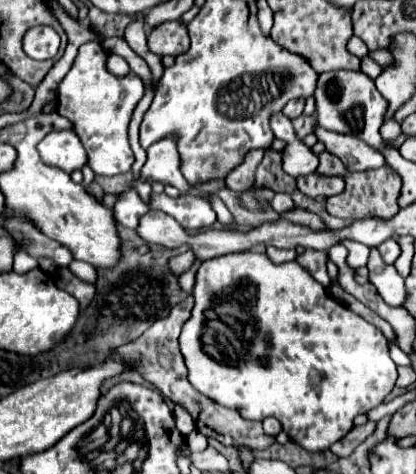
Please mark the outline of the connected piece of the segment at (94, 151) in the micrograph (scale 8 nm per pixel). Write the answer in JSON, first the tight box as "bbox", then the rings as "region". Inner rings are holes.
{"bbox":[56,41,144,175],"region":[[[100,41],[84,43],[78,49],[72,69],[68,71],[68,75],[62,79],[62,83],[58,87],[58,107],[56,107],[60,115],[68,117],[74,123],[74,131],[80,137],[80,141],[88,153],[88,163],[96,175],[116,175],[116,173],[130,171],[130,167],[134,163],[134,153],[128,145],[128,123],[130,123],[136,103],[140,101],[140,97],[144,93],[144,83],[138,75],[128,73],[124,77],[116,77],[106,69],[106,59],[108,59],[108,53],[102,49]]]}

